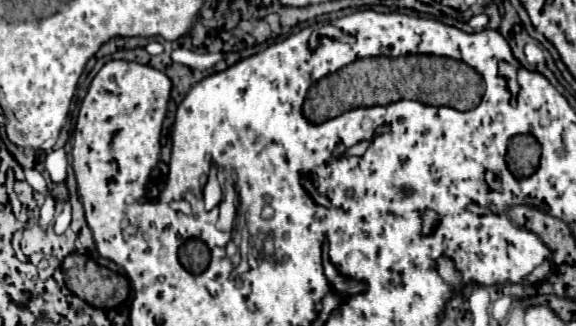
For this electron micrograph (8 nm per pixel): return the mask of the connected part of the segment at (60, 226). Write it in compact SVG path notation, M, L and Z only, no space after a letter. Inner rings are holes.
M63 202L63 211L57 218L57 221L54 225L54 231L57 234L62 234L66 231L66 229L70 226L72 213L71 213L71 205L69 202Z

